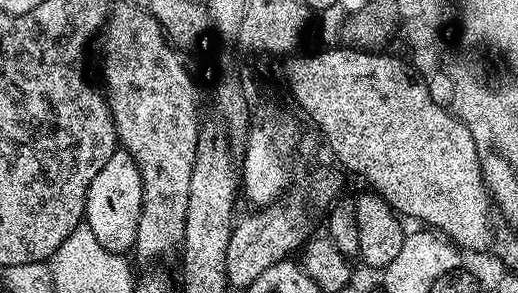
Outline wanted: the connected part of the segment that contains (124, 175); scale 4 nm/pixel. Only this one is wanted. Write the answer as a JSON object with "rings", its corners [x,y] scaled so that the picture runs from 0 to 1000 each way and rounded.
{"rings":[[[228,509],[197,563],[189,587],[189,604],[174,618],[174,645],[166,659],[166,713],[162,717],[162,758],[180,785],[181,809],[189,809],[195,836],[205,836],[205,850],[247,863],[257,853],[263,799],[266,795],[266,741],[274,727],[274,604],[266,563],[247,532],[245,515]]]}

